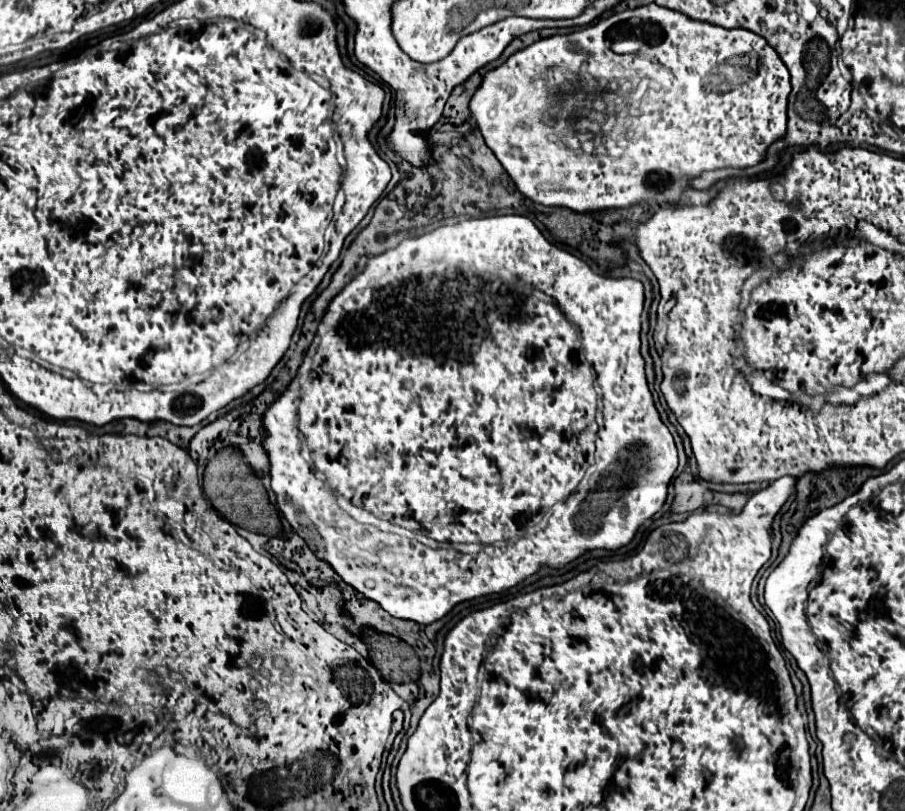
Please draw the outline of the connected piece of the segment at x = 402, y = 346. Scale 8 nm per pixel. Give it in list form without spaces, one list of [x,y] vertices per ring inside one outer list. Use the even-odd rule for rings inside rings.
[[[510,214],[510,215],[499,215],[499,217],[485,217],[485,219],[465,219],[465,221],[461,221],[461,223],[457,223],[457,225],[447,225],[447,227],[439,227],[439,229],[435,229],[435,231],[431,231],[431,233],[427,233],[427,235],[421,235],[421,237],[409,237],[409,239],[405,239],[405,241],[403,241],[403,243],[401,243],[401,245],[399,245],[399,247],[395,247],[395,249],[391,249],[391,251],[387,251],[387,253],[383,253],[383,255],[377,255],[377,257],[373,257],[373,259],[371,259],[371,261],[369,261],[369,263],[367,263],[367,269],[365,269],[365,271],[363,271],[363,273],[361,273],[361,275],[357,275],[357,277],[353,277],[353,281],[351,281],[351,285],[347,285],[347,289],[343,289],[343,291],[341,291],[341,293],[339,293],[339,295],[337,295],[337,297],[335,297],[335,301],[331,301],[331,305],[329,305],[329,307],[327,307],[327,311],[326,311],[326,312],[325,312],[325,315],[324,315],[324,316],[323,316],[323,319],[321,319],[321,321],[320,321],[320,323],[319,323],[319,326],[318,326],[318,330],[317,330],[317,333],[316,333],[316,334],[315,334],[315,337],[314,337],[314,339],[313,339],[313,341],[312,341],[312,343],[311,343],[311,345],[310,345],[310,346],[309,346],[309,348],[308,348],[308,349],[313,349],[313,353],[311,353],[311,351],[309,351],[309,355],[307,355],[307,357],[305,357],[305,361],[303,361],[303,365],[301,365],[301,369],[299,369],[299,373],[297,373],[297,377],[295,377],[295,379],[293,379],[293,383],[291,383],[291,385],[289,385],[289,387],[287,387],[287,391],[285,391],[285,393],[283,393],[283,395],[281,395],[281,397],[279,397],[279,399],[277,399],[277,401],[275,401],[275,403],[273,403],[273,405],[271,405],[271,407],[269,407],[269,409],[267,409],[267,413],[265,413],[265,417],[263,417],[263,425],[265,425],[265,429],[267,429],[267,439],[265,439],[265,441],[263,441],[263,447],[265,447],[265,449],[267,449],[267,453],[269,453],[269,461],[271,461],[271,487],[273,487],[273,491],[275,491],[275,493],[277,493],[277,505],[279,505],[279,511],[281,511],[281,513],[283,513],[283,515],[285,515],[285,519],[287,519],[287,521],[289,521],[289,525],[291,525],[291,527],[293,527],[293,529],[295,529],[295,531],[297,531],[297,533],[299,533],[299,535],[301,535],[301,537],[303,537],[303,539],[305,539],[305,541],[307,541],[307,545],[309,545],[309,547],[311,547],[311,549],[313,549],[313,551],[315,551],[315,555],[317,555],[317,557],[319,557],[319,559],[325,559],[325,561],[327,561],[327,563],[329,563],[329,565],[331,565],[331,567],[333,567],[333,569],[335,569],[335,571],[337,571],[337,573],[339,573],[339,575],[341,575],[341,579],[343,579],[343,581],[345,581],[345,583],[349,583],[349,585],[353,585],[353,587],[355,587],[355,589],[357,589],[357,591],[359,591],[359,593],[363,593],[363,595],[365,595],[365,597],[367,597],[367,599],[373,599],[373,601],[377,601],[377,603],[379,603],[379,605],[381,605],[381,607],[383,607],[383,609],[385,609],[385,611],[387,611],[387,613],[389,613],[389,615],[393,615],[393,617],[401,617],[401,619],[411,619],[411,621],[417,621],[417,623],[421,623],[421,625],[429,625],[429,623],[433,623],[433,621],[437,621],[437,619],[441,619],[441,617],[443,617],[443,615],[447,615],[447,613],[449,613],[449,611],[451,611],[451,609],[453,609],[453,607],[455,607],[455,605],[457,605],[457,603],[461,603],[461,601],[465,601],[465,599],[473,599],[473,597],[481,597],[481,595],[489,595],[489,593],[499,593],[499,591],[503,591],[503,589],[509,589],[509,587],[513,587],[513,585],[517,585],[517,583],[519,583],[519,581],[523,581],[523,579],[525,579],[525,577],[529,577],[529,575],[533,575],[533,573],[535,573],[535,571],[537,571],[537,569],[539,569],[539,567],[541,567],[541,565],[551,565],[551,567],[563,567],[563,565],[567,565],[567,563],[569,563],[569,561],[573,561],[573,559],[575,559],[575,557],[579,557],[579,555],[583,555],[583,553],[585,553],[585,551],[589,551],[589,549],[619,549],[619,547],[623,547],[623,545],[627,545],[627,543],[629,543],[629,541],[631,541],[631,539],[633,539],[633,535],[635,535],[635,531],[637,531],[637,529],[639,529],[639,527],[641,527],[641,523],[643,523],[643,521],[647,521],[647,519],[649,519],[649,517],[653,517],[653,515],[655,515],[655,513],[657,513],[657,511],[659,511],[659,509],[661,509],[661,507],[663,507],[663,505],[665,505],[665,501],[667,501],[667,487],[669,487],[669,483],[671,483],[671,479],[673,479],[673,473],[675,473],[675,469],[677,469],[677,447],[675,447],[675,441],[673,441],[673,435],[671,435],[671,433],[669,433],[669,429],[667,429],[667,427],[665,427],[665,423],[663,423],[663,421],[661,421],[661,417],[659,417],[659,411],[657,411],[657,407],[655,407],[655,403],[653,403],[653,395],[651,395],[651,391],[649,391],[649,387],[647,387],[647,379],[646,379],[646,374],[645,374],[645,361],[643,361],[643,357],[641,357],[641,352],[640,352],[640,349],[639,349],[639,347],[641,347],[641,339],[639,339],[639,333],[641,333],[641,313],[643,313],[643,301],[645,301],[645,299],[643,299],[643,285],[641,285],[641,281],[637,281],[637,279],[609,279],[609,277],[605,277],[605,275],[597,275],[597,273],[593,273],[593,271],[591,271],[591,267],[589,267],[589,265],[587,265],[587,263],[585,263],[585,261],[583,261],[583,259],[579,259],[579,257],[575,257],[575,255],[571,255],[571,253],[569,253],[569,251],[565,251],[565,249],[559,249],[559,247],[557,247],[557,245],[553,245],[553,243],[549,243],[549,241],[547,241],[547,239],[545,239],[545,237],[543,237],[543,233],[541,233],[541,231],[539,231],[539,229],[537,229],[537,225],[535,225],[535,223],[533,223],[533,221],[531,221],[531,219],[529,219],[529,217],[523,217],[523,215],[514,215],[514,214]],[[583,351],[585,351],[585,357],[587,357],[587,355],[595,355],[595,377],[593,377],[593,367],[591,367],[591,363],[589,363],[589,359],[585,359],[585,357],[583,357]],[[299,381],[307,381],[307,383],[305,383],[305,385],[303,385],[303,387],[301,387],[301,403],[299,403]],[[595,391],[597,391],[597,395],[599,395],[599,407],[601,407],[601,413],[603,413],[603,427],[601,427],[601,429],[599,429],[599,425],[597,425],[597,421],[595,421],[595,409],[597,409],[597,397],[595,397]],[[299,429],[301,429],[301,433],[303,433],[303,435],[305,435],[305,439],[307,439],[307,445],[309,445],[309,449],[311,449],[311,459],[313,459],[313,463],[315,463],[315,467],[317,467],[317,469],[319,469],[319,471],[323,471],[323,473],[325,473],[325,481],[327,481],[327,483],[325,483],[325,481],[321,481],[321,479],[317,479],[317,475],[315,475],[315,471],[313,471],[313,467],[311,467],[311,463],[309,463],[309,461],[305,461],[305,459],[303,459],[303,457],[301,457],[301,439],[303,439],[303,437],[299,437]],[[597,429],[599,429],[599,437],[601,437],[601,439],[603,439],[603,441],[605,441],[605,445],[607,445],[607,453],[605,453],[605,459],[603,459],[603,461],[607,461],[607,463],[605,463],[605,469],[603,469],[603,471],[599,471],[599,477],[595,477],[595,481],[591,481],[591,489],[589,489],[589,493],[585,493],[585,495],[581,495],[581,493],[577,493],[577,487],[579,487],[579,483],[581,483],[581,479],[583,479],[583,477],[585,477],[585,471],[587,471],[587,467],[589,467],[589,465],[591,465],[591,463],[593,463],[593,459],[595,459],[595,435],[597,435]],[[333,489],[335,489],[335,491],[339,491],[339,493],[343,493],[343,495],[345,495],[345,497],[347,497],[347,499],[351,499],[351,501],[353,501],[353,503],[355,503],[355,505],[363,505],[363,507],[365,507],[365,509],[367,509],[367,511],[366,511],[366,510],[365,510],[365,509],[363,509],[363,508],[361,508],[361,507],[357,507],[357,506],[355,506],[355,505],[354,505],[354,504],[353,504],[353,503],[352,503],[352,502],[351,502],[351,501],[350,501],[350,500],[347,500],[347,499],[346,499],[346,498],[344,498],[344,497],[343,497],[343,496],[341,496],[341,495],[339,495],[339,494],[337,494],[337,493],[336,493],[336,495],[337,495],[337,499],[336,499],[336,495],[335,495],[335,492],[334,492],[334,491],[333,491]],[[595,497],[603,497],[603,507],[595,507]],[[374,515],[377,515],[377,517],[381,517],[381,519],[389,519],[389,521],[393,521],[393,523],[399,523],[399,525],[403,525],[403,527],[409,527],[409,529],[411,529],[411,527],[415,527],[415,529],[417,529],[417,531],[427,531],[427,535],[429,535],[429,536],[427,536],[427,535],[426,535],[426,534],[424,534],[424,533],[421,533],[421,532],[416,532],[416,531],[406,531],[406,533],[407,533],[407,534],[412,534],[412,535],[413,535],[413,537],[415,537],[415,538],[416,538],[416,539],[417,539],[417,540],[418,540],[418,541],[415,541],[415,539],[413,539],[413,541],[403,541],[403,539],[399,539],[399,537],[397,537],[397,535],[393,535],[393,533],[397,533],[397,534],[399,534],[399,526],[398,526],[398,525],[396,525],[396,524],[393,524],[393,523],[390,523],[390,522],[389,522],[389,521],[385,521],[385,520],[381,520],[381,519],[379,519],[379,518],[377,518],[377,517],[375,517],[375,516],[374,516]],[[515,529],[523,529],[523,530],[522,530],[522,534],[521,534],[521,536],[519,536],[519,537],[516,537],[516,538],[515,538],[515,539],[514,539],[514,540],[512,540],[512,541],[511,541],[511,540],[510,540],[510,541],[508,541],[508,545],[507,545],[507,546],[505,546],[505,547],[501,547],[501,548],[498,548],[498,547],[496,547],[496,546],[495,546],[495,545],[494,545],[494,544],[492,544],[492,545],[491,545],[491,543],[495,543],[495,541],[501,541],[501,540],[503,540],[503,539],[504,539],[504,537],[505,537],[505,535],[507,535],[507,532],[509,532],[509,533],[510,533],[510,532],[511,532],[511,533],[515,533]],[[436,541],[439,541],[439,543],[485,543],[485,545],[484,545],[484,549],[483,549],[483,550],[481,550],[481,551],[479,551],[479,553],[477,553],[477,555],[471,555],[471,553],[465,553],[465,555],[463,555],[463,553],[459,553],[459,551],[455,551],[455,549],[451,549],[451,547],[446,547],[446,545],[438,545],[438,543],[437,543],[437,542],[436,542]]]

